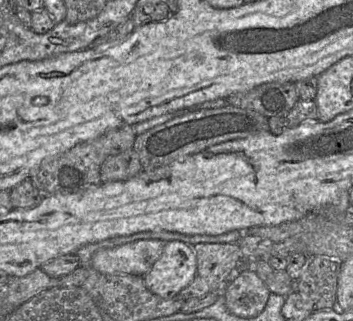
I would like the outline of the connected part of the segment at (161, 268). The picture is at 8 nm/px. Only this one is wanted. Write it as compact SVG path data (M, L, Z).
M167 241L162 255L143 279L145 286L153 294L171 299L196 276L197 260L194 246L180 241Z

